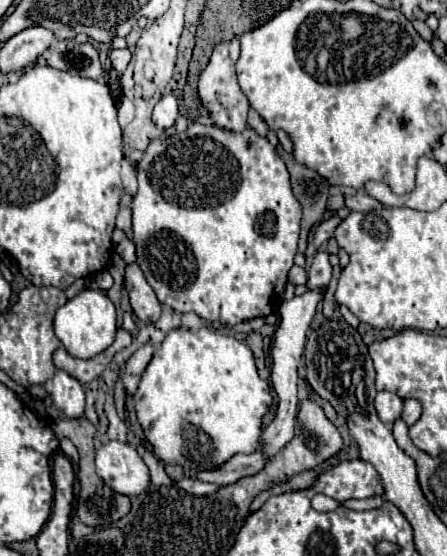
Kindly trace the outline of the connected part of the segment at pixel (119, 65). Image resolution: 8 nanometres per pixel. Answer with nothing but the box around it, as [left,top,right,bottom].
[109,49,131,74]

